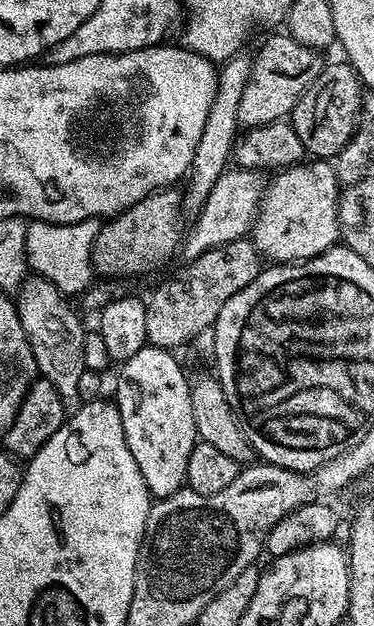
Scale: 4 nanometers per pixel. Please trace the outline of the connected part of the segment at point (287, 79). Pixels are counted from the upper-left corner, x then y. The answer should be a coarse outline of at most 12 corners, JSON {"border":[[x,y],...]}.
{"border":[[269,37],[237,109],[248,129],[287,120],[321,74],[320,49]]}

